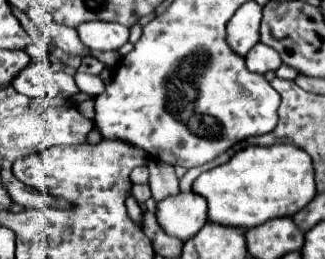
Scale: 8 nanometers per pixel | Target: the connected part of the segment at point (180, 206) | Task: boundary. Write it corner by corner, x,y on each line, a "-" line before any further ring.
193,191
177,193
157,203
157,221
167,235
187,241
207,223
207,201

